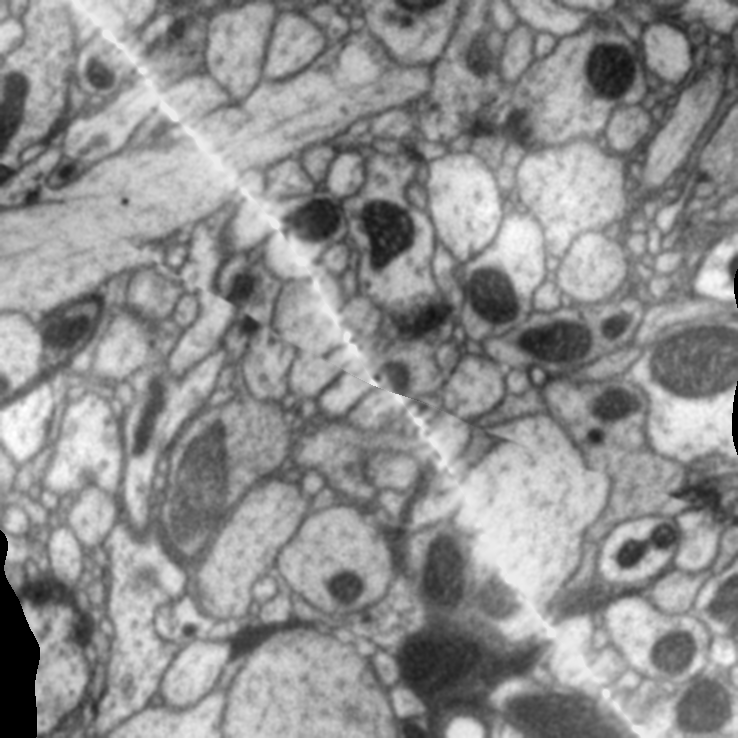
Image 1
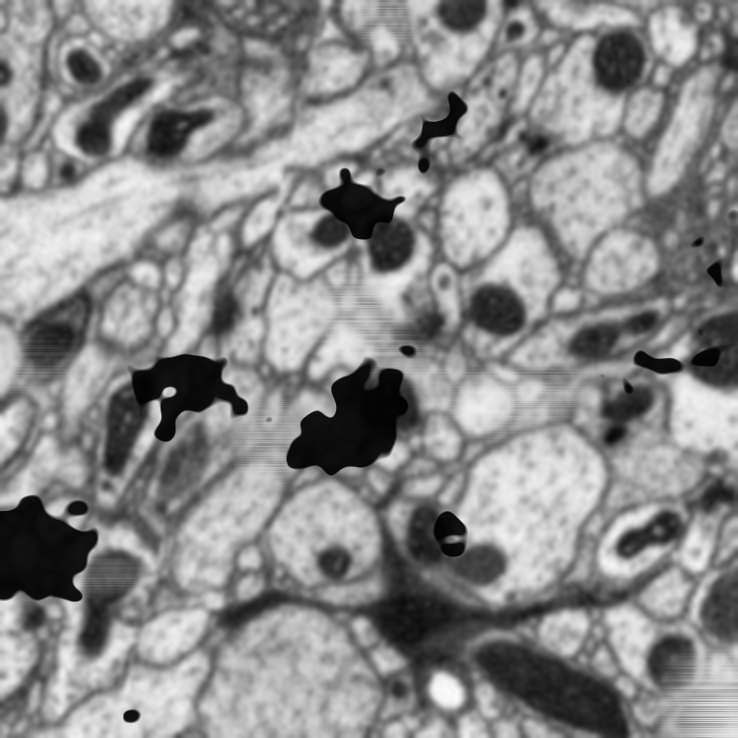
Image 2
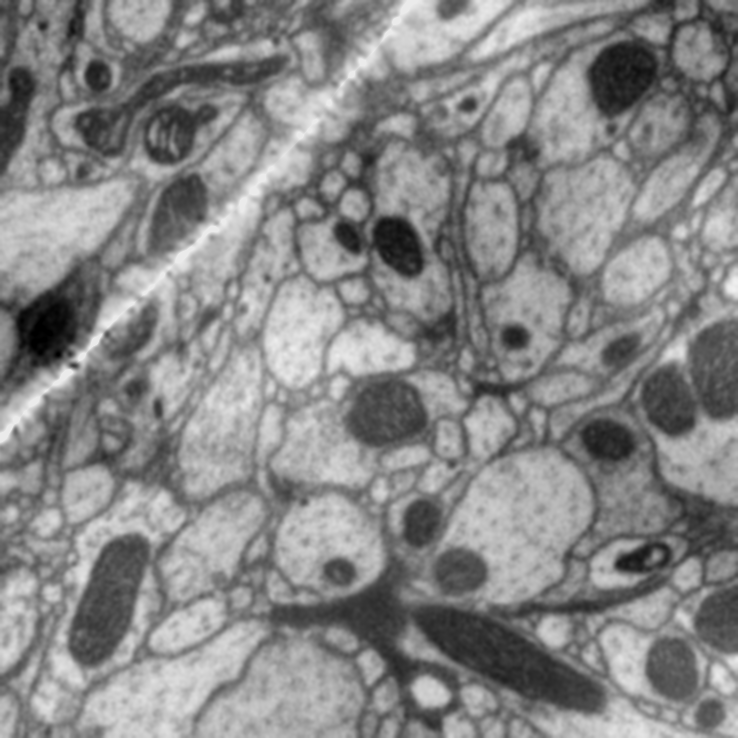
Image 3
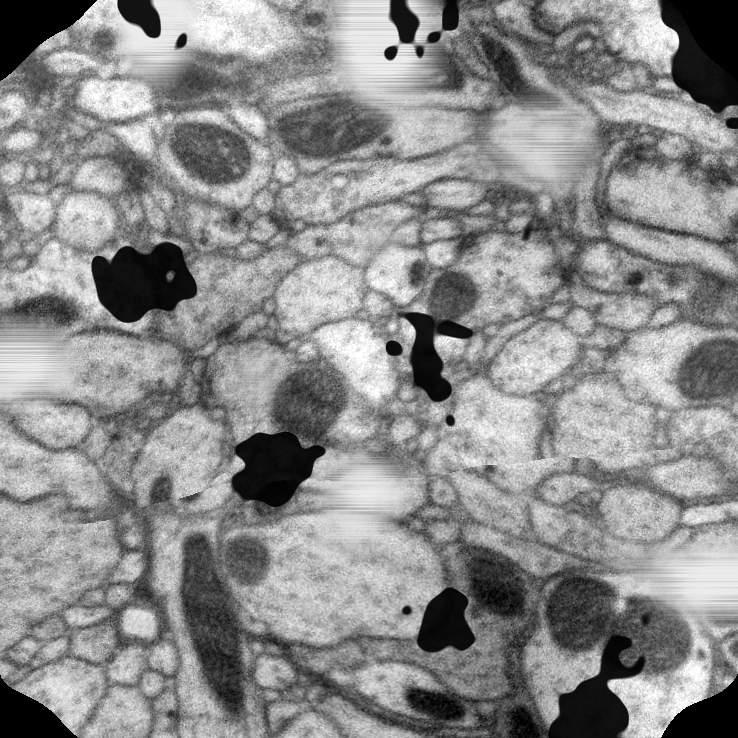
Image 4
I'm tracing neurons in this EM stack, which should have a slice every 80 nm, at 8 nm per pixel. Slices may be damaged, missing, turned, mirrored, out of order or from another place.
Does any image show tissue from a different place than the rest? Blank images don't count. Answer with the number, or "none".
none

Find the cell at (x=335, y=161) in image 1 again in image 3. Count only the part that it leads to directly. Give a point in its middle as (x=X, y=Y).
(x=354, y=205)

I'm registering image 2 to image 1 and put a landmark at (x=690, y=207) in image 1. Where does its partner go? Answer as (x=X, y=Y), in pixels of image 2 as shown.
(x=717, y=188)

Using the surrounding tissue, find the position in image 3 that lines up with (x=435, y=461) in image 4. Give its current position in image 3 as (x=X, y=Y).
(x=508, y=370)

